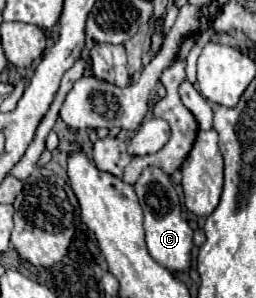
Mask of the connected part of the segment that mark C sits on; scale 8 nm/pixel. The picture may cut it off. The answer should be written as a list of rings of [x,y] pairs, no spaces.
[[[151,165],[143,169],[143,173],[139,175],[133,187],[137,193],[139,205],[143,209],[143,215],[145,215],[143,229],[147,235],[147,249],[151,257],[171,271],[187,271],[191,263],[193,229],[187,225],[185,219],[181,219],[181,201],[179,201],[179,193],[171,177],[161,167]]]

